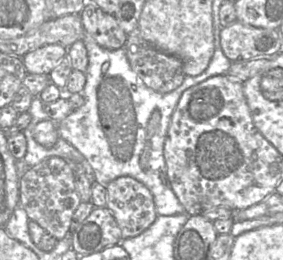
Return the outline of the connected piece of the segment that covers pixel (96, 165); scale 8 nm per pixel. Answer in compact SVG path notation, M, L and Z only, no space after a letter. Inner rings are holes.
M85 31L81 40L88 53L87 80L81 92L85 103L57 123L59 139L54 146L46 148L33 137L35 126L49 119L40 96L34 97L28 110L31 121L23 131L27 140L24 162L28 167L33 167L48 157L62 157L70 165L82 165L91 183L94 177L96 182L105 187L118 177L130 176L150 190L158 215L183 214L184 207L172 190L164 159L164 144L171 117L181 95L189 86L215 75L227 74L232 61L224 55L220 42L214 42L214 54L204 72L197 76L186 75L175 90L158 93L148 88L133 71L124 47L114 50L103 48ZM143 152L149 154L147 170L143 170L139 164Z

